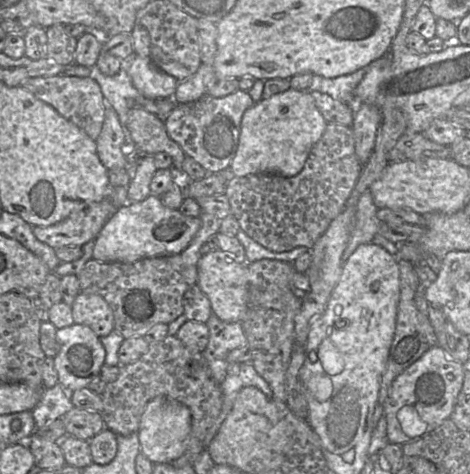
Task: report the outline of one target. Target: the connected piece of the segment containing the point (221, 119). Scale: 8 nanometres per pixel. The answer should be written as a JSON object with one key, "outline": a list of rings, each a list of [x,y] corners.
{"outline":[[[240,89],[224,97],[205,94],[196,101],[177,104],[166,118],[165,127],[187,156],[207,172],[216,173],[229,168],[239,143],[242,115],[254,103],[249,93]]]}

